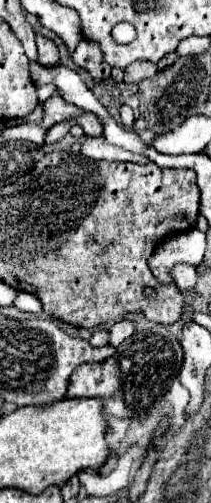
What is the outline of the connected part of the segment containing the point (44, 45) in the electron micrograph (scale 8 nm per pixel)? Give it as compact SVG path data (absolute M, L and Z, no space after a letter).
M35 35L37 37L37 47L39 47L39 61L43 65L53 65L59 61L59 51L57 51L57 45L43 37L43 35Z

